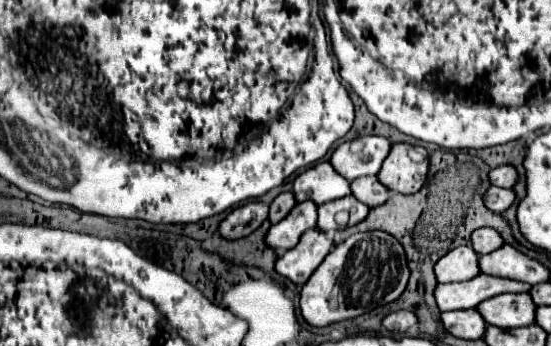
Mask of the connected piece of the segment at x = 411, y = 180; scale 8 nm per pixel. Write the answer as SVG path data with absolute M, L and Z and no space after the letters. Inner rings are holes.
M397 143L391 147L389 157L383 161L379 171L379 181L391 191L417 193L429 173L429 155L423 147L413 147L409 143Z

